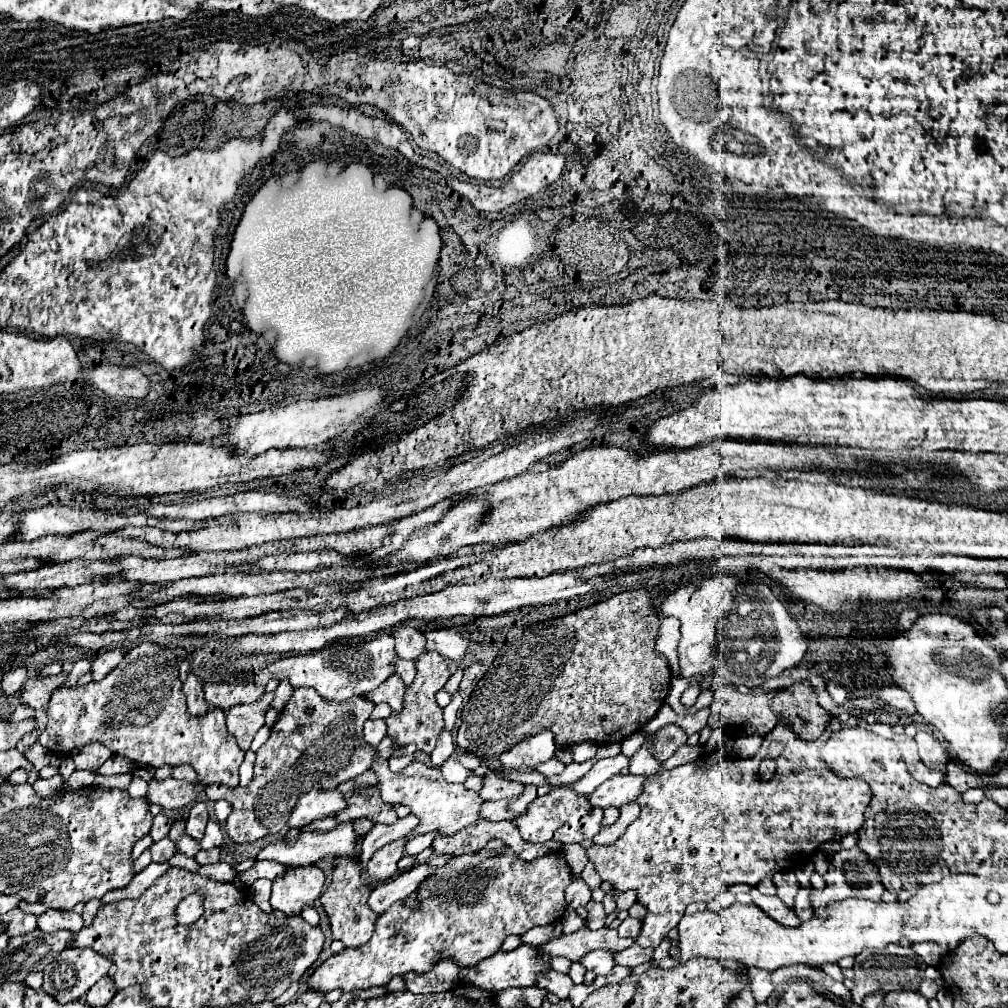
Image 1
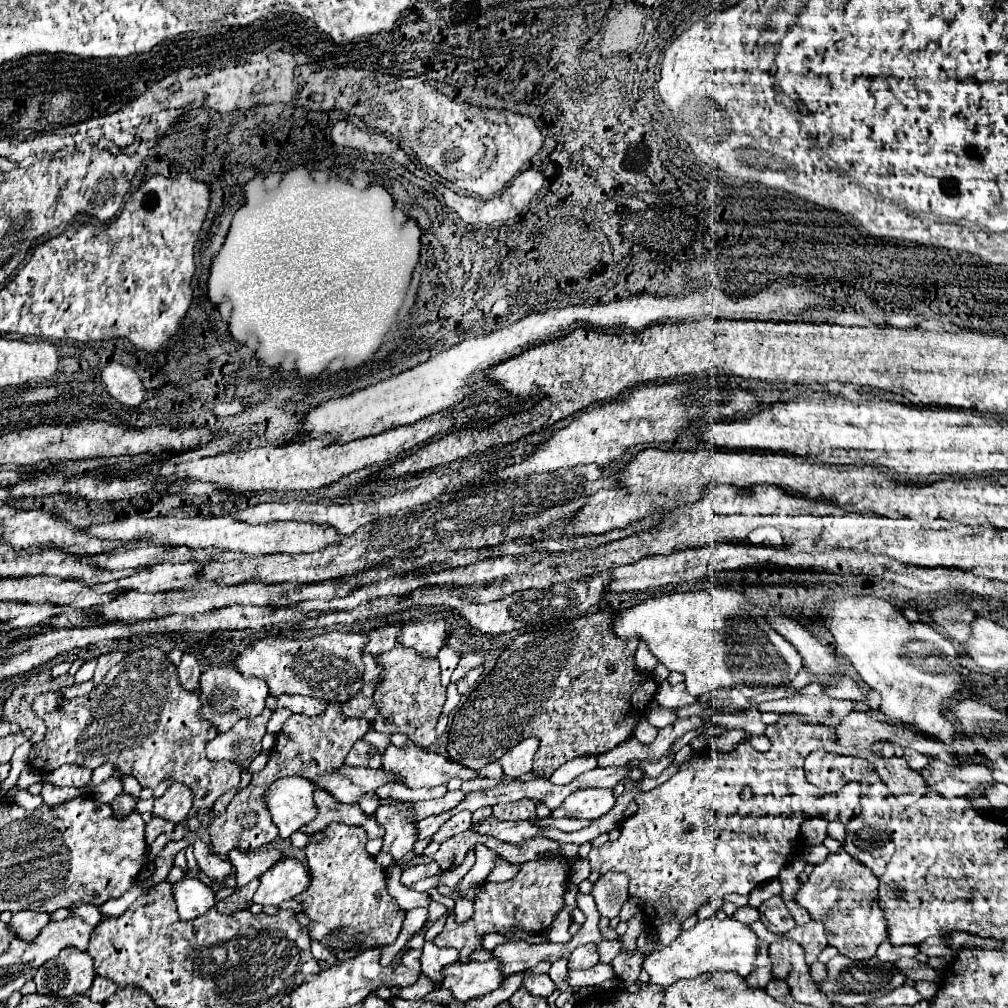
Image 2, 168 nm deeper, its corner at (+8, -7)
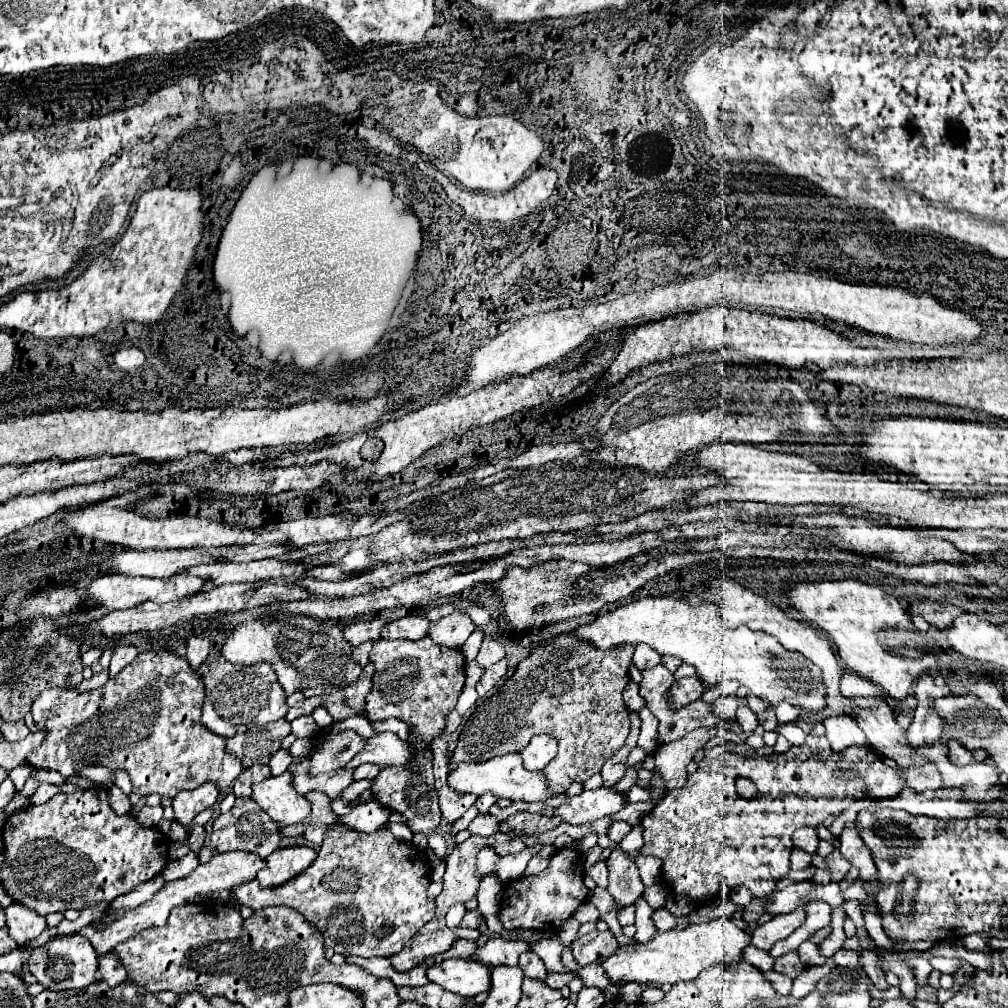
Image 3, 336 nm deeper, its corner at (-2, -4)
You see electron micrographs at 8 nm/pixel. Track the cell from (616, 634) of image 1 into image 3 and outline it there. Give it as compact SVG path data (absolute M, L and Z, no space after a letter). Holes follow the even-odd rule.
M564 632L546 640L530 656L526 656L514 670L512 676L484 702L480 702L470 718L464 722L458 736L458 744L452 752L452 762L486 762L494 756L508 752L520 752L526 742L536 734L550 734L558 740L560 750L543 773L550 792L562 793L572 782L586 782L592 774L600 772L602 764L614 756L630 734L630 712L622 698L628 684L628 666L632 664L634 646L612 646L608 650L594 648L590 642L576 636L576 632Z

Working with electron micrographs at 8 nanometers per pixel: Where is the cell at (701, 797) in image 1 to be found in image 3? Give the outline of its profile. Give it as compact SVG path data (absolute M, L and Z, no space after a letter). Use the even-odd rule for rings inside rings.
M810 732L810 734L806 734L806 744L802 744L802 746L792 746L788 752L784 752L784 754L772 754L770 758L744 758L744 756L734 754L734 752L724 752L724 754L722 754L720 758L716 758L716 760L704 758L704 760L700 760L698 770L696 770L694 774L688 776L688 782L686 782L684 788L668 790L668 792L664 794L664 798L654 806L654 810L642 818L642 826L644 826L644 846L642 846L642 850L638 852L638 856L654 856L660 858L662 861L662 878L664 878L664 882L672 888L672 894L684 894L684 898L688 898L692 904L704 904L706 900L710 900L710 896L718 894L720 890L734 890L736 886L746 886L754 896L766 896L768 892L772 892L772 890L776 888L776 882L778 882L780 878L784 878L784 876L790 872L790 852L792 852L792 840L790 840L790 838L792 838L794 830L798 830L798 828L802 828L802 826L818 826L818 824L822 824L822 820L826 820L828 816L840 815L843 812L843 801L838 798L842 798L842 796L858 798L858 796L856 796L856 794L858 794L856 786L882 784L882 782L878 782L876 776L884 774L884 768L870 768L870 766L872 766L872 760L878 758L878 752L874 752L872 748L862 748L862 752L864 752L862 758L860 758L858 754L846 754L846 752L844 752L844 754L834 754L834 750L828 746L828 740L826 740L824 736L816 736L816 734ZM854 758L858 758L860 764L864 766L864 768L862 768L862 774L864 774L864 776L862 776L858 782L842 782L842 780L832 778L832 768L836 768L836 766L846 768L846 764L842 764L842 760L854 760ZM742 776L754 780L754 784L756 784L756 788L758 788L756 798L746 800L746 798L738 796L734 782L736 782L738 778L742 778Z

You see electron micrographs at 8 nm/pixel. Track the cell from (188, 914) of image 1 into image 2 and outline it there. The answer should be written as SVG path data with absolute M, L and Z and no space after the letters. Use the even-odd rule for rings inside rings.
M184 875L178 883L172 883L172 889L182 921L200 917L216 905L216 895L210 893L210 887L206 887L202 881L194 877Z

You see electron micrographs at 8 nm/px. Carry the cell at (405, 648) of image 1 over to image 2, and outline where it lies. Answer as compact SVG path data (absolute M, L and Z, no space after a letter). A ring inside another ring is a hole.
M382 625L382 627L372 629L368 633L368 643L366 643L364 653L378 655L378 653L384 653L384 651L390 651L392 647L398 645L396 635L398 635L398 625Z

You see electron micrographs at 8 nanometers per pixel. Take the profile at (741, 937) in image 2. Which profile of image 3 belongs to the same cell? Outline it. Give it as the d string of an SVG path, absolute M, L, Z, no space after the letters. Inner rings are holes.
M716 918L716 920L710 920L710 922L704 922L704 924L690 924L688 928L684 930L668 930L668 932L660 932L656 934L650 942L646 944L638 944L636 950L628 952L624 948L618 948L618 952L614 956L610 956L602 966L608 974L608 978L612 980L612 984L620 982L620 980L626 980L626 982L652 982L652 984L676 984L680 980L684 982L690 982L690 980L696 980L698 974L714 964L728 964L728 962L740 962L742 960L742 952L744 948L750 944L752 936L734 926L730 918Z

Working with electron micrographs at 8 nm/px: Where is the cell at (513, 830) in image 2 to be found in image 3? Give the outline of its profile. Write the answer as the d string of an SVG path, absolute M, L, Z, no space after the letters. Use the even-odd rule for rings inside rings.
M478 814L468 826L470 834L478 834L478 836L490 836L498 832L498 828L500 828L500 820L494 818L492 814Z

